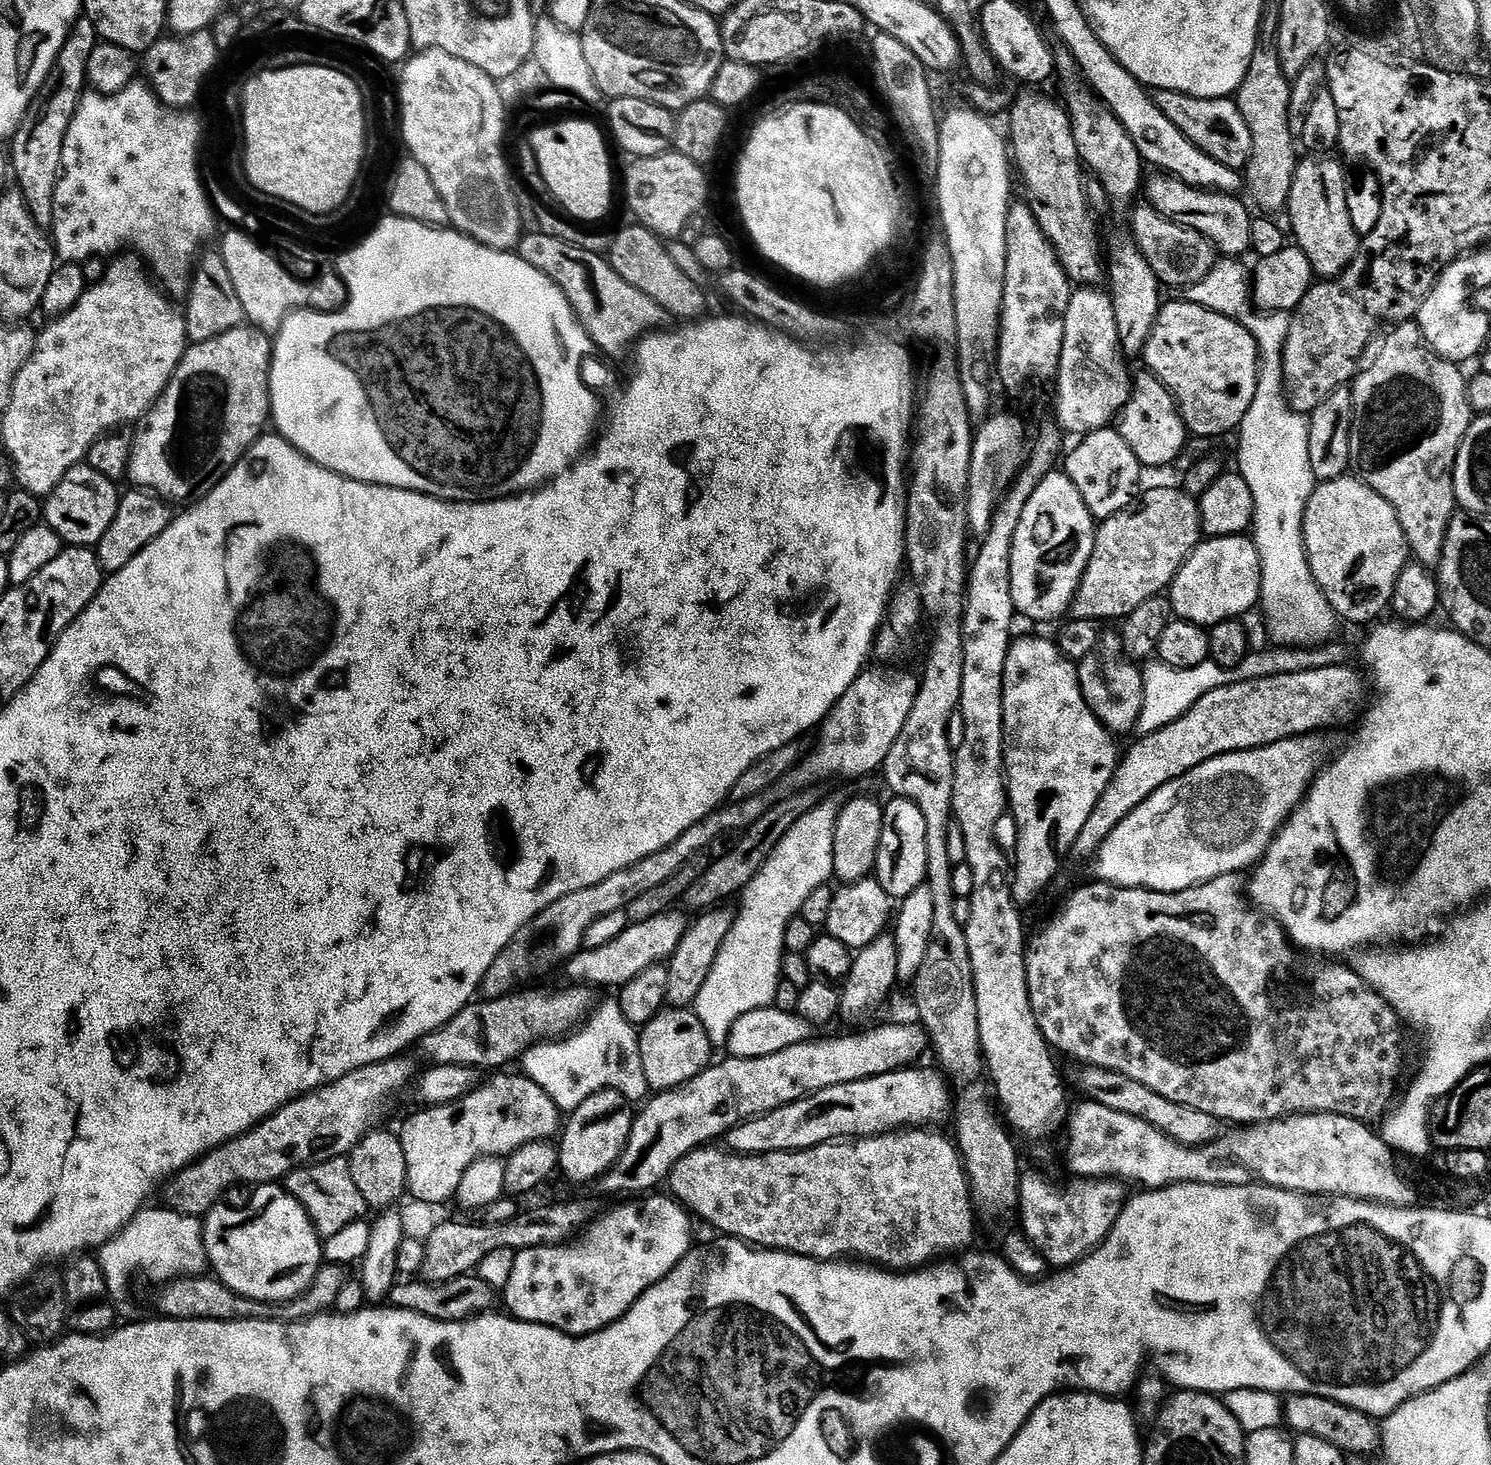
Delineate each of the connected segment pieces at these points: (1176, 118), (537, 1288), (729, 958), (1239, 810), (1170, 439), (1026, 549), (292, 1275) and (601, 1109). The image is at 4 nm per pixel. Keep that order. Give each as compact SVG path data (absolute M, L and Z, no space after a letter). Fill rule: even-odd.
M1164 90L1155 97L1155 102L1167 116L1171 116L1174 124L1190 142L1194 142L1194 146L1226 166L1237 170L1247 169L1252 159L1252 131L1244 117L1244 109L1235 99L1226 96L1198 98L1184 92Z
M660 1194L637 1199L640 1200L637 1204L620 1204L601 1216L599 1213L587 1225L583 1235L571 1242L517 1252L514 1274L510 1274L510 1282L503 1288L503 1295L508 1295L516 1304L549 1304L552 1308L560 1308L558 1327L567 1336L575 1337L579 1332L598 1332L615 1320L621 1320L630 1306L634 1306L636 1299L650 1290L650 1286L666 1278L666 1274L670 1274L678 1266L680 1259L694 1247L693 1217L689 1209L671 1195L656 1195Z
M821 801L811 808L774 846L770 858L745 886L740 900L740 913L735 913L730 934L723 940L714 966L696 995L692 1009L707 1026L713 1045L728 1041L733 1021L750 1010L771 1007L776 1000L784 972L785 936L789 922L801 915L803 903L810 894L827 885L834 876L834 830L838 806Z
M1305 734L1302 736L1293 736L1290 740L1279 740L1273 744L1267 744L1261 748L1251 748L1241 752L1231 752L1222 754L1218 758L1210 758L1202 762L1202 766L1194 766L1186 774L1166 782L1166 786L1159 788L1146 802L1142 802L1134 809L1127 818L1112 831L1108 837L1101 842L1098 851L1095 853L1096 876L1097 881L1111 884L1118 888L1151 888L1154 892L1181 892L1187 888L1197 888L1200 884L1207 884L1208 881L1224 876L1228 872L1239 873L1240 868L1255 865L1263 857L1264 852L1268 849L1268 844L1273 836L1280 831L1285 820L1295 812L1299 804L1304 803L1305 796L1308 795L1309 788L1312 787L1312 781L1316 779L1321 767L1320 759L1324 756L1324 744L1319 740L1319 735Z
M1144 370L1141 373L1132 388L1128 405L1124 404L1119 413L1118 430L1145 469L1164 468L1179 458L1180 451L1187 446L1188 440L1190 441L1190 433L1168 387L1151 372Z
M1060 470L1049 476L1048 473L1041 475L1040 485L1022 510L1012 543L1012 601L1021 617L1024 615L1032 620L1056 620L1063 612L1065 615L1071 609L1076 591L1080 588L1084 572L1094 554L1097 527L1096 517L1090 514L1086 502L1082 502L1082 494L1078 494L1078 486L1074 486L1069 476Z
M279 1183L262 1184L255 1189L256 1192L248 1200L248 1205L245 1208L227 1208L224 1202L217 1203L216 1207L210 1209L208 1215L203 1217L202 1223L204 1226L204 1249L208 1255L210 1264L216 1267L215 1275L219 1281L225 1285L231 1292L235 1292L237 1296L244 1296L248 1300L256 1301L260 1306L271 1306L274 1304L285 1304L288 1300L293 1300L301 1296L304 1291L311 1286L314 1278L318 1274L320 1265L324 1260L324 1245L322 1237L316 1230L315 1224L312 1223L312 1217L303 1208L291 1194L285 1190Z
M609 1090L586 1098L582 1106L572 1111L567 1117L568 1125L560 1136L560 1142L558 1141L558 1168L561 1173L564 1171L566 1179L573 1180L576 1184L588 1184L591 1180L592 1183L599 1181L605 1172L611 1170L630 1138L634 1116L631 1111L628 1113L627 1106L629 1107L621 1093Z

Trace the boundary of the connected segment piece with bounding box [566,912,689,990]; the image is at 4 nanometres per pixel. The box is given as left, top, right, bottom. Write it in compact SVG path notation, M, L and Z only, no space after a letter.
M668 912L665 916L652 916L649 920L629 923L620 937L614 938L601 949L586 949L576 953L566 964L568 976L573 985L587 986L593 990L599 988L619 989L630 983L636 975L642 974L648 967L654 967L667 961L682 942L684 931L689 921L683 920L676 912Z

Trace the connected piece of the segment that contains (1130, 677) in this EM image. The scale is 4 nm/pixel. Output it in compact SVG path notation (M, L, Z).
M1105 639L1098 654L1089 654L1078 660L1077 672L1084 697L1088 699L1092 712L1113 734L1128 731L1131 733L1135 729L1136 723L1140 721L1142 706L1144 705L1144 674L1142 668L1141 665L1131 664L1131 662L1136 662L1125 655L1125 648L1126 644L1123 639Z

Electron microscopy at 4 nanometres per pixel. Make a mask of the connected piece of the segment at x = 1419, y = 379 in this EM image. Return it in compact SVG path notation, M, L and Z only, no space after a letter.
M1408 320L1396 327L1385 340L1369 372L1361 371L1351 385L1358 436L1364 439L1364 468L1368 471L1368 485L1394 506L1411 555L1425 566L1436 566L1442 558L1452 517L1458 512L1454 473L1468 438L1468 430L1474 423L1469 379L1457 363L1443 359L1428 346L1422 329L1415 321Z

